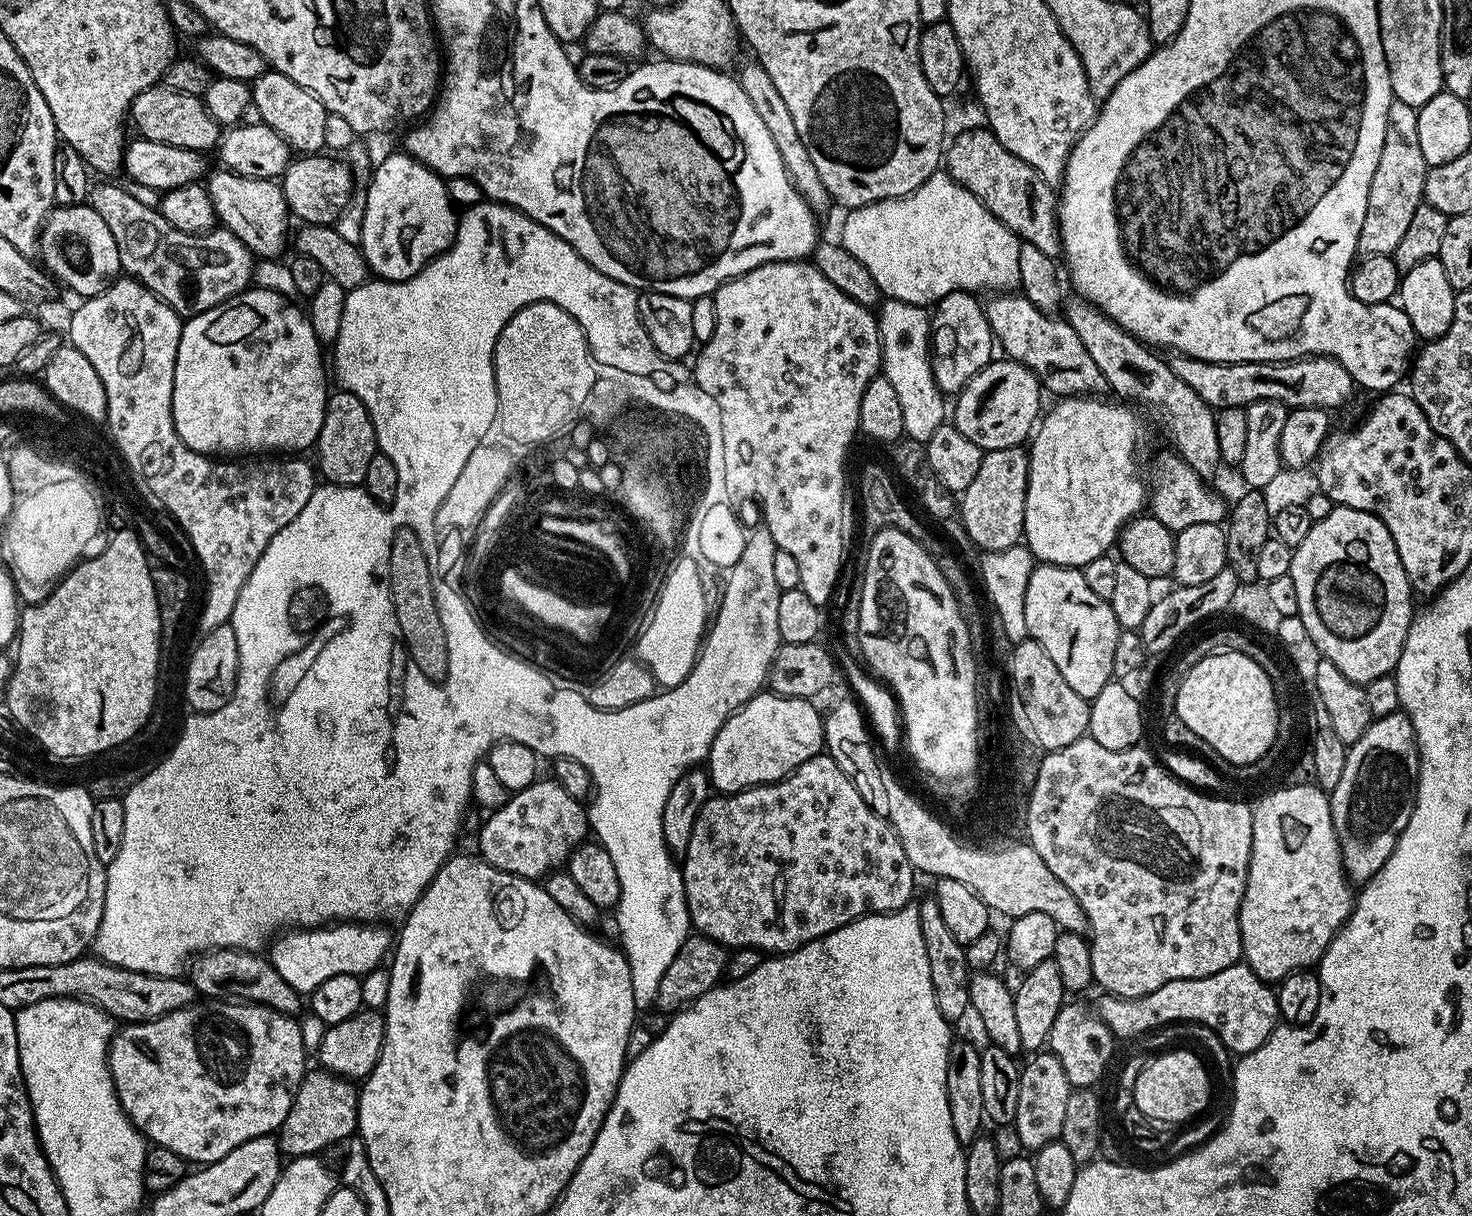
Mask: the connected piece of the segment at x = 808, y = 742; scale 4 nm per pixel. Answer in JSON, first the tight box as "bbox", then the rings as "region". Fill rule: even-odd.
{"bbox":[706,690,825,794],"region":[[[761,690],[748,699],[718,730],[712,748],[708,752],[706,771],[711,787],[720,794],[741,792],[759,784],[773,784],[788,776],[802,762],[821,755],[825,747],[824,716],[811,699],[777,696],[771,690]]]}

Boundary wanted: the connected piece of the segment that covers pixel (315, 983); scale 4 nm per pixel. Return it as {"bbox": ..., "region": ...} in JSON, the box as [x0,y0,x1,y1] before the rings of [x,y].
{"bbox":[270,922,394,994],"region":[[[336,922],[331,926],[288,930],[271,941],[270,962],[296,992],[311,994],[334,974],[363,977],[364,972],[374,971],[383,960],[385,963],[394,936],[384,928],[387,927],[376,922]]]}

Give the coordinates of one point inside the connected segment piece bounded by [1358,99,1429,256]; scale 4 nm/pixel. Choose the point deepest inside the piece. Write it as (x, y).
(1397, 189)

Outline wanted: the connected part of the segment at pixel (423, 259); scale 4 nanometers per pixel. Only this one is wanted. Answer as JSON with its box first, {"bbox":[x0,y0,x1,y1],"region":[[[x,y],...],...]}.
{"bbox":[359,150,458,280],"region":[[[403,150],[392,152],[384,161],[375,165],[372,178],[366,185],[366,206],[359,246],[369,269],[382,280],[408,280],[442,253],[447,252],[456,237],[458,212],[448,197],[445,177],[433,168],[419,164]]]}

